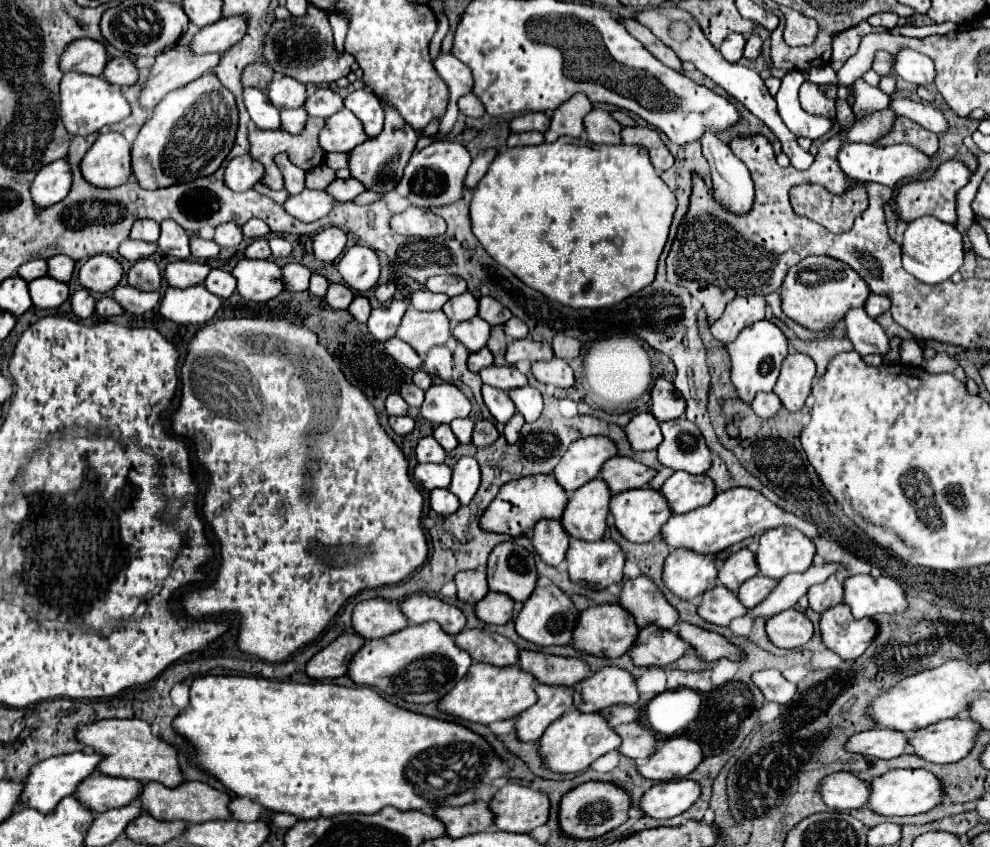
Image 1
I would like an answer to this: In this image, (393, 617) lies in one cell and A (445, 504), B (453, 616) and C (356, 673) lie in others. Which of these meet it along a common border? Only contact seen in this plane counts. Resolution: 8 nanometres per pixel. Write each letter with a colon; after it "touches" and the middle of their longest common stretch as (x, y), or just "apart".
A: apart
B: touches (404, 613)
C: touches (389, 634)

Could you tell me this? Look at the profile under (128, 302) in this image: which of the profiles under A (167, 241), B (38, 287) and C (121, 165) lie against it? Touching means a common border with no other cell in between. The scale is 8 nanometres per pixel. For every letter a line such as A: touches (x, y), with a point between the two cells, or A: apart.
A: apart
B: apart
C: apart

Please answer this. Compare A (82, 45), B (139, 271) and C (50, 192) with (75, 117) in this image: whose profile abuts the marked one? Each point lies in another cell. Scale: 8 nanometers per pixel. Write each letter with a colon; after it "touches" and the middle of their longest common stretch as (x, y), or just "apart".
A: touches (83, 73)
B: apart
C: apart

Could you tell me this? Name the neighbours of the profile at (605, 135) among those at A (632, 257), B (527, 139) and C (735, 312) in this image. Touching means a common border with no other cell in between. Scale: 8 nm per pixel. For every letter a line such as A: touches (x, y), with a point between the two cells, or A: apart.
A: touches (602, 144)
B: apart
C: apart

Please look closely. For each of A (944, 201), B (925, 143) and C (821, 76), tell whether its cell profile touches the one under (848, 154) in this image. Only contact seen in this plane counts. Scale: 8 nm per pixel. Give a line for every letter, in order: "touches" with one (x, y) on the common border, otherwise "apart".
A: touches (909, 180)
B: touches (904, 143)
C: apart

